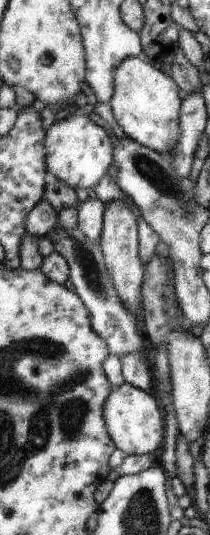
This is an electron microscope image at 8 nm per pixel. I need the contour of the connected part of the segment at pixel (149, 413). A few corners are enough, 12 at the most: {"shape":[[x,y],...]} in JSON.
{"shape":[[124,381],[106,404],[114,444],[128,455],[158,450],[158,400]]}

